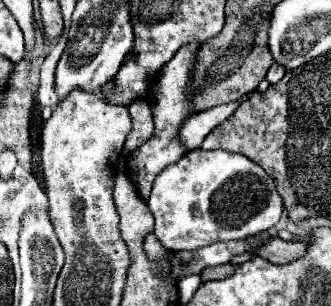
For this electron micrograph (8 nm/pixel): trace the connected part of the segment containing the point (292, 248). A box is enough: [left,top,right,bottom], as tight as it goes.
[252,238,306,264]

